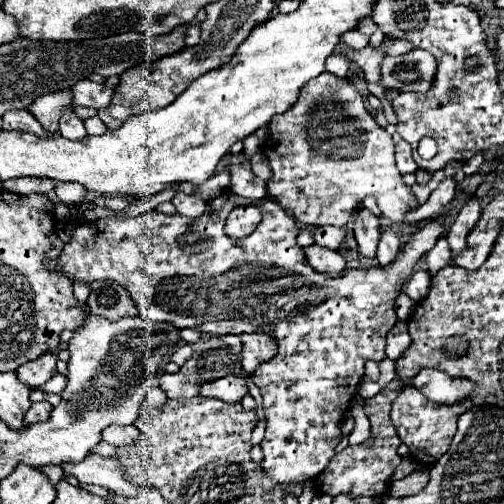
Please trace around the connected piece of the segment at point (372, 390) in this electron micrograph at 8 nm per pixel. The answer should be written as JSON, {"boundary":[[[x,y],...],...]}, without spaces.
{"boundary":[[[366,375],[363,376],[362,381],[358,385],[358,394],[364,399],[371,398],[380,391],[381,389],[379,384],[369,380]]]}

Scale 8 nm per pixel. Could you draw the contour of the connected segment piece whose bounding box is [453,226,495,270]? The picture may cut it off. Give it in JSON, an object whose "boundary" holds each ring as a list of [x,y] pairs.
{"boundary":[[[475,226],[467,236],[467,248],[453,258],[455,264],[465,268],[465,270],[481,268],[483,262],[487,260],[487,254],[493,248],[493,242],[495,242],[495,232],[493,230],[491,230],[491,236],[487,236],[485,228]]]}

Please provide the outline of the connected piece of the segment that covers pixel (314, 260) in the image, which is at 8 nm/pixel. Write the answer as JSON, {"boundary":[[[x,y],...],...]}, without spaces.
{"boundary":[[[313,244],[313,246],[305,248],[305,254],[307,254],[307,262],[317,272],[339,274],[339,272],[345,270],[345,258],[335,250],[327,250],[327,248]]]}

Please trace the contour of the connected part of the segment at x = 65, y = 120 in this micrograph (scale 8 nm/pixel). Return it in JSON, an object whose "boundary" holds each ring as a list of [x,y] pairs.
{"boundary":[[[71,108],[63,110],[63,116],[61,116],[61,130],[59,134],[63,138],[69,138],[69,140],[83,140],[87,136],[87,130],[83,126],[83,120],[79,120]]]}

